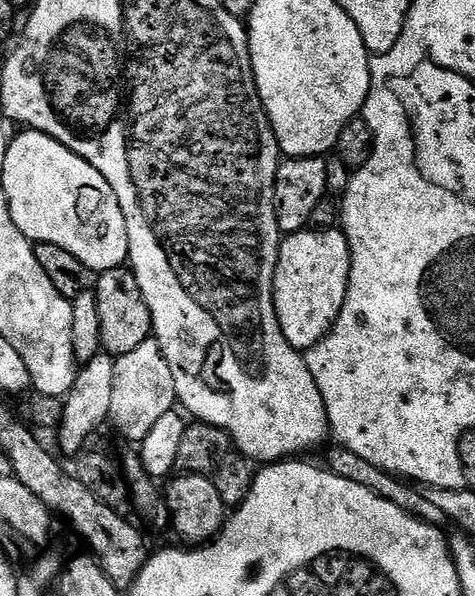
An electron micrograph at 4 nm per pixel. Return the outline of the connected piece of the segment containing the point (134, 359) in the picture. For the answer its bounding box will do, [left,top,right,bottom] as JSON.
[110,337,178,444]

